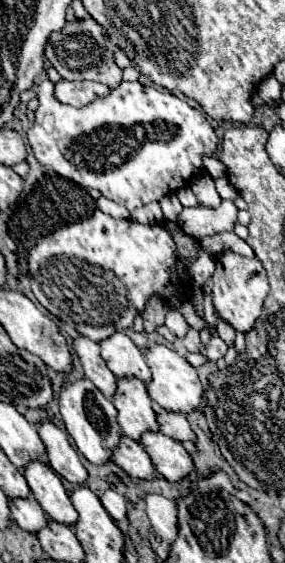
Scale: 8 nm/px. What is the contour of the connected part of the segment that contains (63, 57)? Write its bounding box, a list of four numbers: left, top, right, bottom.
[45,16,123,88]

